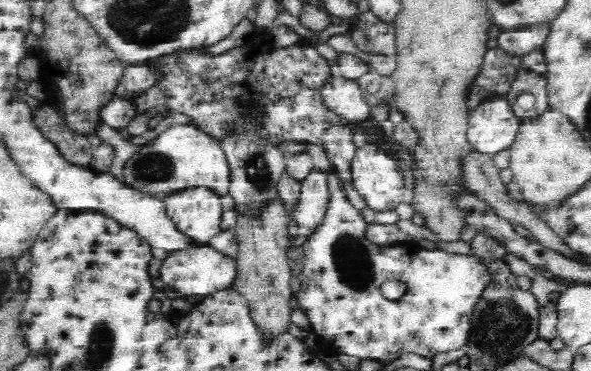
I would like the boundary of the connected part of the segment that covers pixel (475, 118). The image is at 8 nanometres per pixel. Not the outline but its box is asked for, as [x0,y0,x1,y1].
[466,98,520,158]

